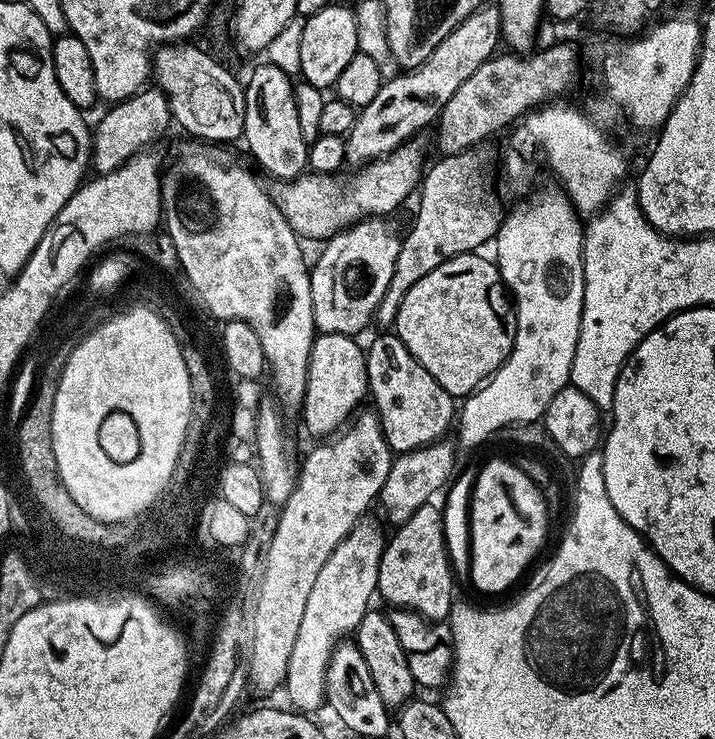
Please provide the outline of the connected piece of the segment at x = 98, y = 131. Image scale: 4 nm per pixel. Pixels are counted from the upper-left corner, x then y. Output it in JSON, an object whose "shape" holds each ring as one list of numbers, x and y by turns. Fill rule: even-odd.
{"shape":[[156,86,145,87,137,92,136,95,131,96,129,100,113,103,109,108,112,109,97,124,94,124,92,134,92,158,90,164,100,174,118,170,118,166,122,166,130,157,136,156,149,146,152,146,152,143,167,130,168,124,173,123,172,111,168,108,168,97]]}

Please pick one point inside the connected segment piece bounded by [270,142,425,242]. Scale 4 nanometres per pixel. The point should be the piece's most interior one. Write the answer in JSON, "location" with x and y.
{"location":[318,206]}

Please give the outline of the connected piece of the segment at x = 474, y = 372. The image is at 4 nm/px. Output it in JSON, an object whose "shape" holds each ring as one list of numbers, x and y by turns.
{"shape":[[479,251,458,254,454,258,442,262,442,266,434,266,434,270,430,270,430,274,426,274,426,278,418,278,418,282,414,282,414,286,410,286,410,290,406,290,401,305,398,306,394,325,394,334,403,342,406,350,410,350,410,354,414,354,414,358,430,374,430,378,434,378,434,382,438,382,438,386,442,390,449,392,453,398,463,398,475,392,488,377,493,376,500,369,502,362,506,362,506,358,514,346,516,313,513,305,510,303,509,293,505,289,503,280,500,279,500,269,496,267,489,257,487,260,486,257,480,255,484,254,481,254]]}

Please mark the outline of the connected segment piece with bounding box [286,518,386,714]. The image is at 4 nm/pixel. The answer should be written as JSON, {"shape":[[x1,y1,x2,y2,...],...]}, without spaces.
{"shape":[[373,518,359,520,346,534,340,545,322,566,318,579,310,590,306,610,303,611,302,624,298,629,294,650,291,651,286,681,288,700,293,709,312,714,316,707,325,703,324,687,326,672,336,645,355,633,358,622,369,612,368,604,377,595,378,566,384,553,386,532]]}

